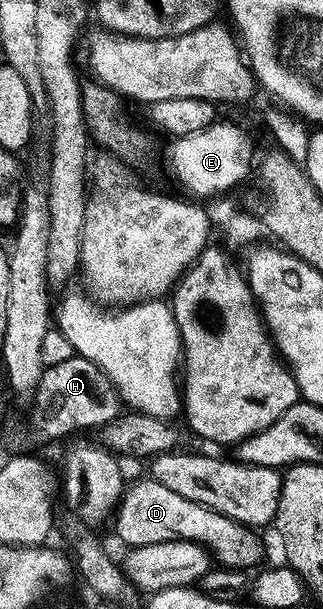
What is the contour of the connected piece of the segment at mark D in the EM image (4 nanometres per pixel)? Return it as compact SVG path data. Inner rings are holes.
M154 479L139 481L126 490L117 510L117 519L118 517L119 537L125 544L131 545L132 550L166 541L192 541L210 550L220 566L235 571L248 570L247 567L259 561L259 543L250 528L230 521L204 506L186 501Z

